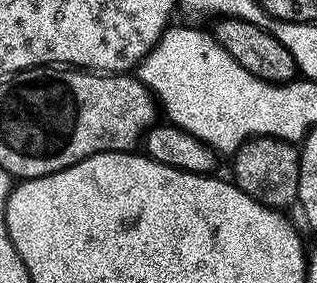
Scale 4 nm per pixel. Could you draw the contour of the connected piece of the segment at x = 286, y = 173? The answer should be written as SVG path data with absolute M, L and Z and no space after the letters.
M254 136L232 153L231 160L232 179L252 200L278 210L289 210L297 204L301 154L296 143L277 140L273 136Z

